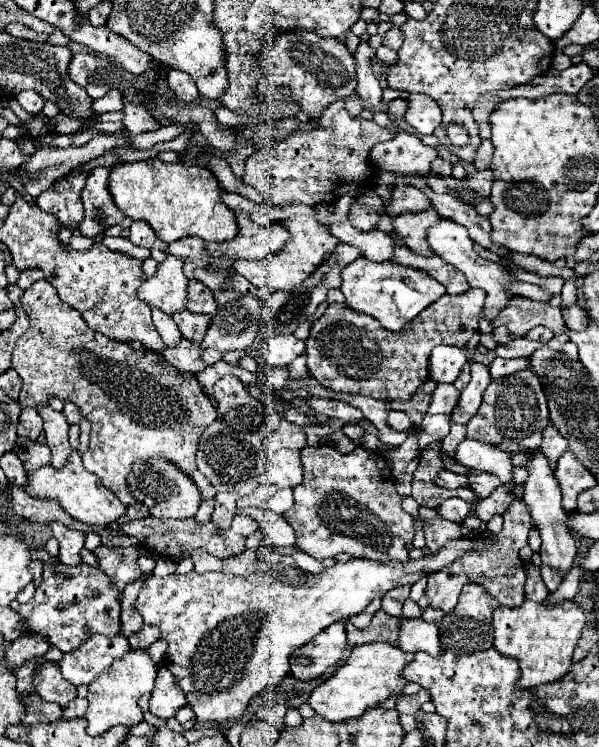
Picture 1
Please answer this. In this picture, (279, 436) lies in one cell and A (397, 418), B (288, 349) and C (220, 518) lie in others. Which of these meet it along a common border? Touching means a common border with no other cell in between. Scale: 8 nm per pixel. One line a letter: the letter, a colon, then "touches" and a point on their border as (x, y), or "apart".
A: apart
B: apart
C: touches (269, 434)

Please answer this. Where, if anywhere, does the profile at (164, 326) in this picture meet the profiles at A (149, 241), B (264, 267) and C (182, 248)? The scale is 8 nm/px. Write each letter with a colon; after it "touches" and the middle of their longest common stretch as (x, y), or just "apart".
A: apart
B: apart
C: apart

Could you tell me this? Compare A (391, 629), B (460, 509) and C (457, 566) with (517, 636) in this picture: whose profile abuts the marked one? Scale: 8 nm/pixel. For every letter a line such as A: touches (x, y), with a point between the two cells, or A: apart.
A: apart
B: apart
C: touches (512, 607)

